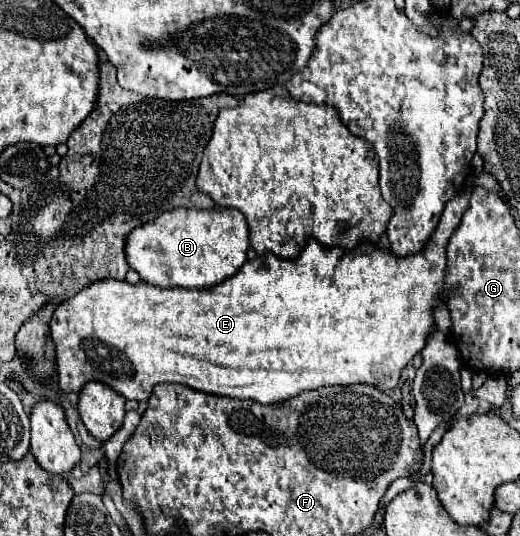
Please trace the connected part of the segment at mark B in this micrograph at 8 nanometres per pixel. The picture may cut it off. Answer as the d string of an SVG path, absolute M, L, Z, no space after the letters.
M219 207L209 211L173 209L161 213L151 223L135 227L135 231L131 231L131 235L127 237L125 255L127 255L127 265L139 273L143 283L163 287L163 289L173 289L173 287L207 289L217 283L223 283L227 277L239 271L239 267L247 261L247 247L249 247L249 229L247 229L245 215L241 211L219 209Z

